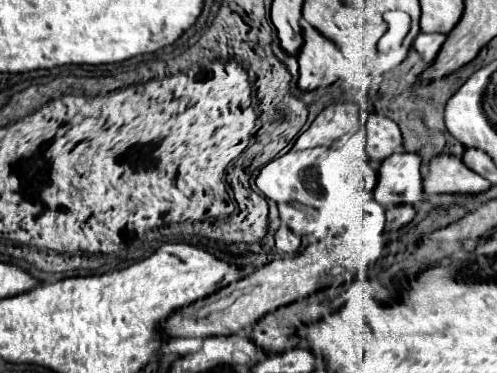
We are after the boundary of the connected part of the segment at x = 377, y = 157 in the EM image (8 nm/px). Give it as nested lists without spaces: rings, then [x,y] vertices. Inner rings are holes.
[[[371,113],[367,121],[367,155],[371,161],[383,161],[401,147],[399,127],[385,115]]]

